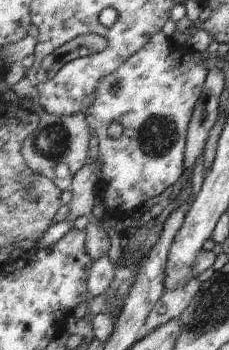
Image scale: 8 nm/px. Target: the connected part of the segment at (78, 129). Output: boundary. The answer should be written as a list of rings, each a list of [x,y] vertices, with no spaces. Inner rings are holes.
[[[42,112],[39,114],[39,123],[36,130],[24,139],[21,153],[25,163],[31,168],[33,173],[38,173],[43,177],[52,179],[60,190],[68,190],[72,177],[88,161],[88,142],[90,142],[91,130],[87,116],[84,113],[56,116]],[[60,162],[66,164],[70,174],[65,179],[56,177],[56,166]]]

